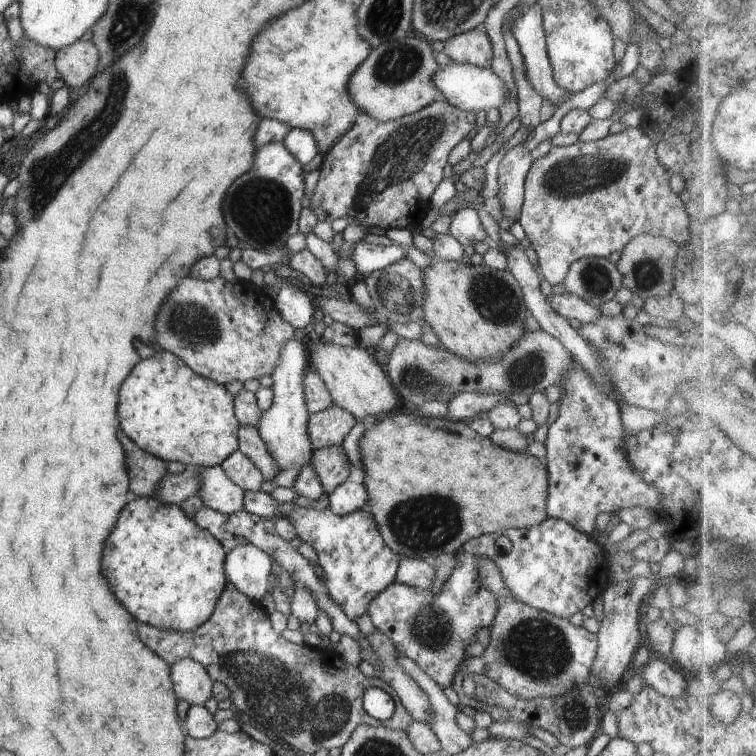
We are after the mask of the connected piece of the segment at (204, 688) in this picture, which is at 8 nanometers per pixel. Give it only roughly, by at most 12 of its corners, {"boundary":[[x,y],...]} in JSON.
{"boundary":[[191,659],[172,666],[180,700],[204,705],[213,694],[212,678]]}

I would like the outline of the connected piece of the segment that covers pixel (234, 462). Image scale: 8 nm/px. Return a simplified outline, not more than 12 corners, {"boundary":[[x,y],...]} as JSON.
{"boundary":[[240,450],[220,466],[245,492],[260,491],[262,472]]}

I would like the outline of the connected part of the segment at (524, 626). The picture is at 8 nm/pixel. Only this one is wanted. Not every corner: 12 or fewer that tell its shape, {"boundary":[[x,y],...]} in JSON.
{"boundary":[[496,566],[475,673],[524,699],[588,684],[597,634],[516,601]]}

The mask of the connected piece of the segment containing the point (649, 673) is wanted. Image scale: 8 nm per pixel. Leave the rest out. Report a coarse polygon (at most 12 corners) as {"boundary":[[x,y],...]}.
{"boundary":[[654,660],[638,672],[660,695],[685,694],[687,675],[671,661]]}

